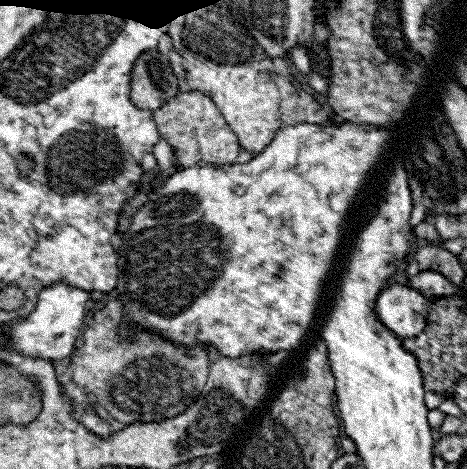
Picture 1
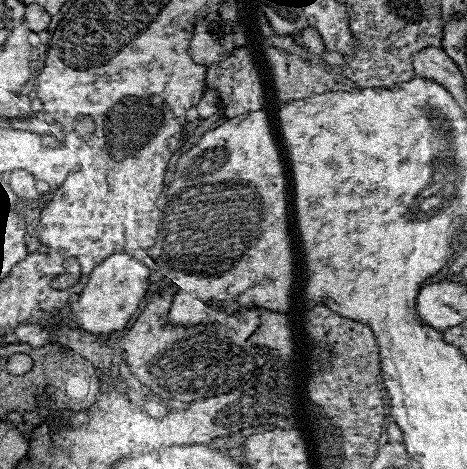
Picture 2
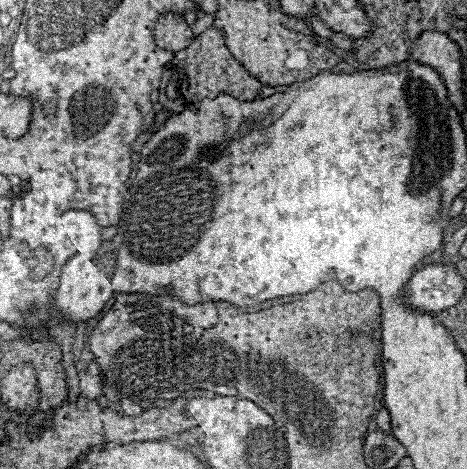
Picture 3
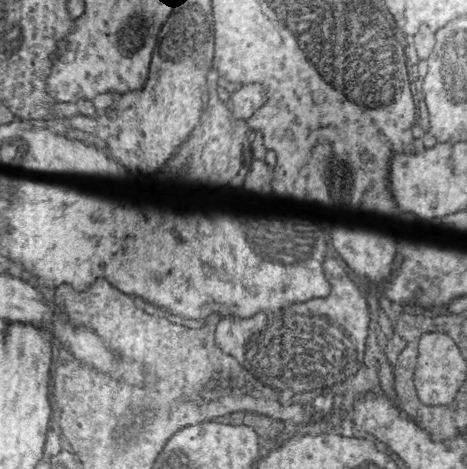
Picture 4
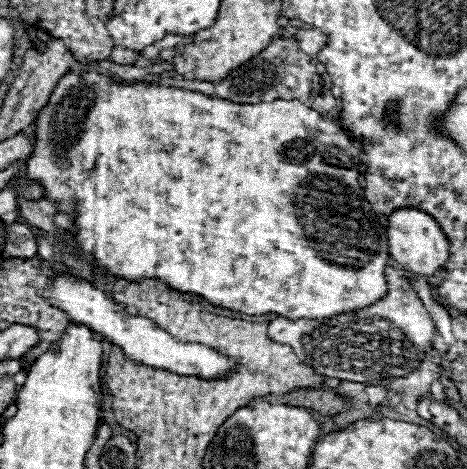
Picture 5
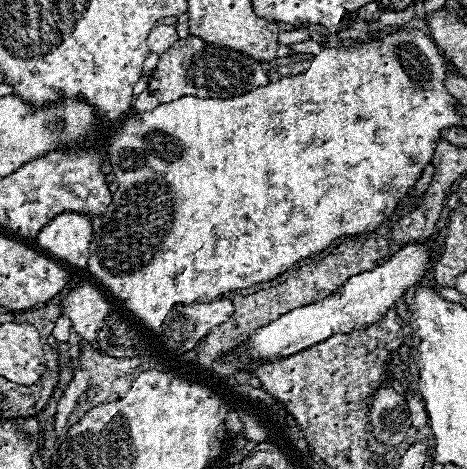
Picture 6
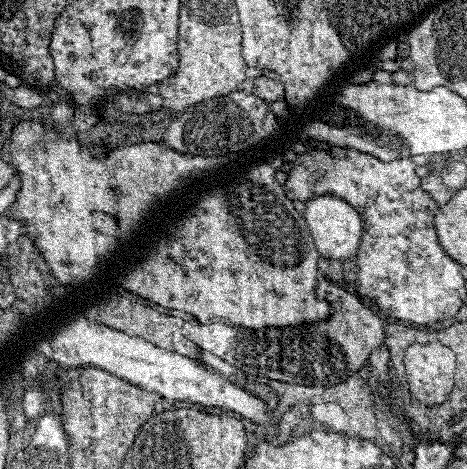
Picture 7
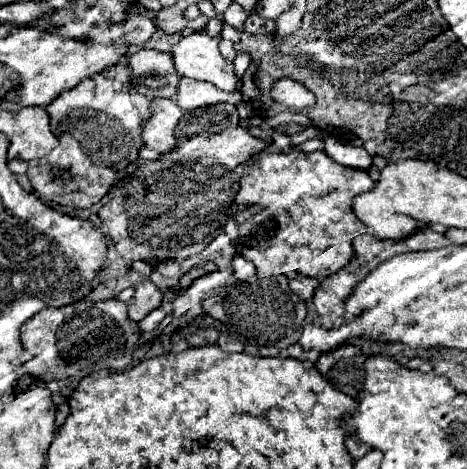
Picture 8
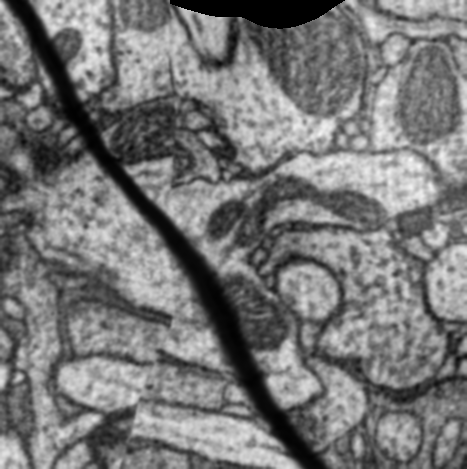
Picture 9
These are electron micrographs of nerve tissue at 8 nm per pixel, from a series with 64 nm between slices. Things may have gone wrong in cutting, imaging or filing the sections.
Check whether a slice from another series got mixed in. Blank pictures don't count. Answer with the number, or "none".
8

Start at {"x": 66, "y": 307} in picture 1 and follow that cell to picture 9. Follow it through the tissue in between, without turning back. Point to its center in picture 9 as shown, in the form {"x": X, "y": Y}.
{"x": 306, "y": 286}

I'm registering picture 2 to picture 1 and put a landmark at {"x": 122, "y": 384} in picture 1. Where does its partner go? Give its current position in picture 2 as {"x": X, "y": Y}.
{"x": 177, "y": 360}

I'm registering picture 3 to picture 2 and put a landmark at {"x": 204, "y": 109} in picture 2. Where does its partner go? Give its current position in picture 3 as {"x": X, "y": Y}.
{"x": 168, "y": 93}

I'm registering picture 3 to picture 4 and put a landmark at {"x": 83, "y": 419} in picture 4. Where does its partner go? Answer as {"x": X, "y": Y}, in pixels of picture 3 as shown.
{"x": 355, "y": 402}

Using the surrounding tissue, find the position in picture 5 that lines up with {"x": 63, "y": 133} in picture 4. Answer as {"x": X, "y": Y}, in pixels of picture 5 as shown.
{"x": 132, "y": 75}

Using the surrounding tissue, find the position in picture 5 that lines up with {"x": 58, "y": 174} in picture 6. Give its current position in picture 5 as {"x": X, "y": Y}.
{"x": 412, "y": 163}

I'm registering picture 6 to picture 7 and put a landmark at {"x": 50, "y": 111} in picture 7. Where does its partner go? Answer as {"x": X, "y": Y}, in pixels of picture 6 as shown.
{"x": 393, "y": 25}

